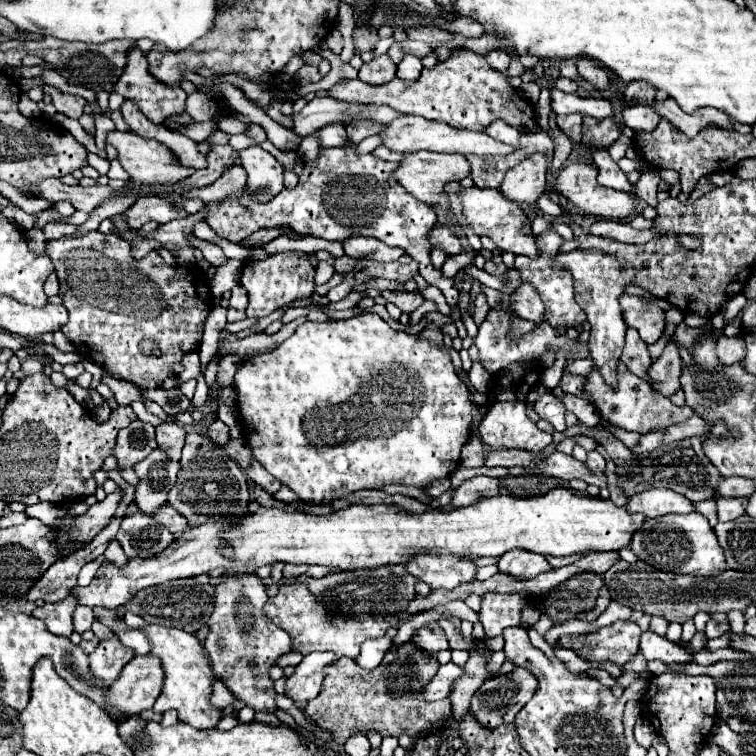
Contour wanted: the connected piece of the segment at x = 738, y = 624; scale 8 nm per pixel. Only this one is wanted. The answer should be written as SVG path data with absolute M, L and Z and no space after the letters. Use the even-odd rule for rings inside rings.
M727 611L725 613L729 623L731 623L731 631L743 635L743 627L745 627L745 611Z

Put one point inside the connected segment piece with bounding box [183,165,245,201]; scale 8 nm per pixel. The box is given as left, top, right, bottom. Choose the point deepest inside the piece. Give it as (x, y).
(229, 183)

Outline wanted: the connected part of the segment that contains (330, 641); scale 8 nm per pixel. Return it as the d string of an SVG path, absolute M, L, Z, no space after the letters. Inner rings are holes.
M293 583L281 587L275 597L267 599L263 611L279 629L291 635L293 651L301 655L313 651L331 651L339 655L339 659L341 657L357 659L359 647L365 639L383 637L389 629L389 623L385 619L331 619L331 615L327 615L327 609L315 599L315 595L311 595L305 583Z

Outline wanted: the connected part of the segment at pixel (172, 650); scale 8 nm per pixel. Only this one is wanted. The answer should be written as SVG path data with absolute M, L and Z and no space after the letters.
M149 625L143 629L145 629L145 635L149 637L149 641L153 643L151 655L161 659L163 671L165 671L163 691L157 697L153 711L165 713L169 709L175 709L183 723L189 723L195 729L215 729L219 719L223 717L223 709L217 709L215 705L209 703L215 679L211 679L211 667L207 663L207 655L203 651L203 645L199 643L199 639L181 629L171 629L171 627L163 627L163 625Z

